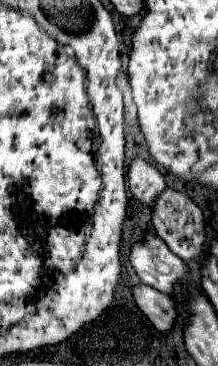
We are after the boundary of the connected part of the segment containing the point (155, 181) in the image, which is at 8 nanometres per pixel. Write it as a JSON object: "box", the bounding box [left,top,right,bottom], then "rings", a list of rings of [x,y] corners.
{"box":[128,158,166,208],"rings":[[[134,158],[128,170],[128,186],[138,202],[152,208],[156,204],[156,198],[164,192],[166,182],[156,166],[148,164],[142,158]]]}

